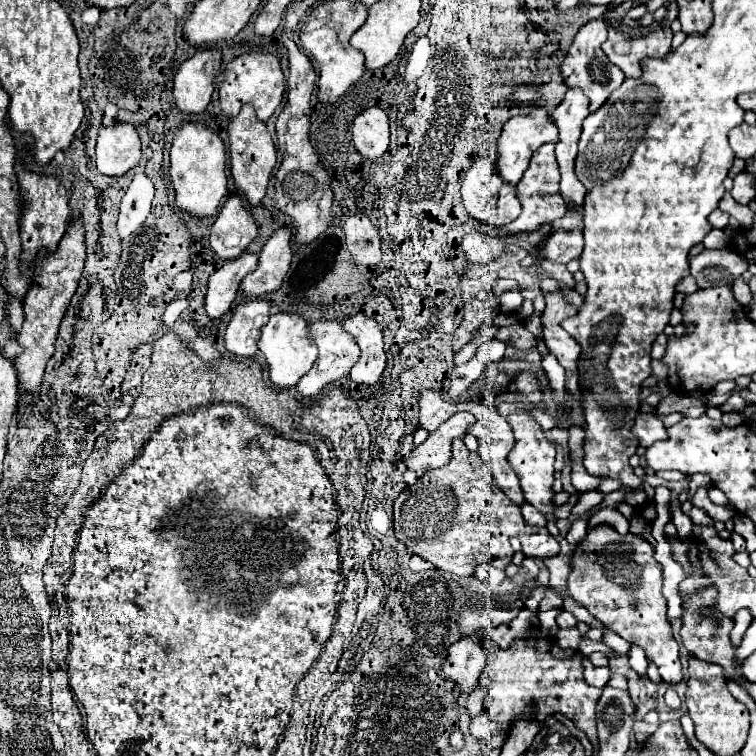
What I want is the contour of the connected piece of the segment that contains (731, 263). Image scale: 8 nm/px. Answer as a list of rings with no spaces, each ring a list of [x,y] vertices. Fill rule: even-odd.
[[[728,247],[718,251],[704,249],[700,255],[690,257],[690,275],[696,279],[700,289],[732,285],[746,269],[746,259]]]

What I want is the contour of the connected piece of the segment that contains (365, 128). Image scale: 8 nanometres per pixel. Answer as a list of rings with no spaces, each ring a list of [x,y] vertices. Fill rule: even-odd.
[[[370,107],[354,119],[352,141],[360,155],[368,159],[378,159],[384,155],[390,143],[388,115],[380,107]]]

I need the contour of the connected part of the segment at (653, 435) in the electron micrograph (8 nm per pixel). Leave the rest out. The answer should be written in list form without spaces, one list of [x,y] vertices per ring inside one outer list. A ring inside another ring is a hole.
[[[638,413],[636,423],[632,427],[632,433],[638,437],[642,447],[650,447],[654,441],[668,439],[668,433],[666,433],[662,419],[656,417],[654,413]]]

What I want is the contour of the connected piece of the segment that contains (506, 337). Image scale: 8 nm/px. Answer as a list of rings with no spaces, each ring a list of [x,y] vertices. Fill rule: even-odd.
[[[502,313],[502,315],[496,317],[494,321],[502,325],[500,331],[498,331],[498,335],[496,335],[496,339],[500,339],[500,341],[504,341],[504,343],[508,343],[508,345],[514,345],[516,349],[536,347],[534,335],[532,335],[524,325],[518,325],[518,323],[522,323],[524,319],[520,319],[520,317],[512,319],[512,315]],[[506,331],[508,331],[508,333],[506,333]]]

